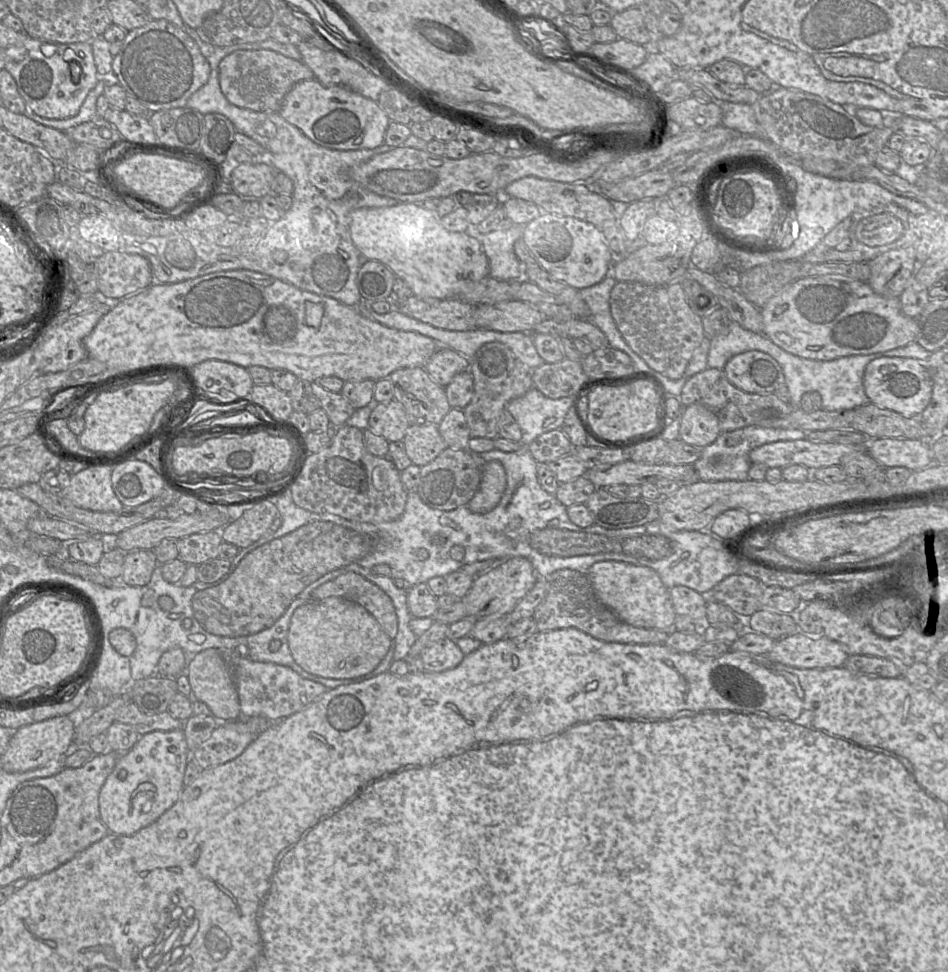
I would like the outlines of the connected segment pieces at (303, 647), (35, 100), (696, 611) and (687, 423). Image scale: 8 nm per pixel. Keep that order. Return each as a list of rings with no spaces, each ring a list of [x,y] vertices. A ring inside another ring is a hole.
[[[342,597],[310,599],[290,620],[288,645],[295,662],[324,678],[350,679],[372,672],[384,659],[393,640],[361,605]]]
[[[28,37],[21,45],[8,47],[3,50],[3,53],[5,59],[4,69],[14,78],[18,91],[26,103],[27,109],[46,119],[66,119],[77,115],[88,93],[99,81],[92,46],[89,42],[60,44]],[[72,62],[77,62],[81,69],[80,80],[76,84],[72,81]]]
[[[675,586],[669,591],[677,615],[687,616],[700,625],[706,624],[708,596],[686,586]]]
[[[699,403],[686,406],[679,427],[679,439],[703,448],[712,444],[721,434],[718,417]]]

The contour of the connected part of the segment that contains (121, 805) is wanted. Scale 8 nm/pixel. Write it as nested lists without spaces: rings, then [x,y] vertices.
[[[183,730],[154,731],[140,736],[129,751],[118,754],[118,760],[99,793],[100,817],[109,834],[134,835],[148,827],[169,810],[178,800],[183,788],[183,776],[191,757]]]

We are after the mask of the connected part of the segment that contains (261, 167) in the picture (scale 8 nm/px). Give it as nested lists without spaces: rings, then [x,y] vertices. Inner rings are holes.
[[[239,163],[230,173],[233,192],[256,199],[272,193],[274,170],[269,163]]]

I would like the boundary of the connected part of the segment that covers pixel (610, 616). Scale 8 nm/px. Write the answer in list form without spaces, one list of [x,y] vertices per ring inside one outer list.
[[[563,569],[549,575],[547,579],[547,595],[532,616],[538,631],[576,628],[604,642],[623,644],[664,644],[666,642],[670,631],[633,626],[605,606],[598,598],[587,573]]]

